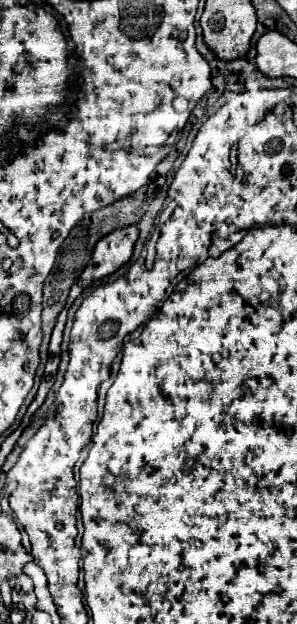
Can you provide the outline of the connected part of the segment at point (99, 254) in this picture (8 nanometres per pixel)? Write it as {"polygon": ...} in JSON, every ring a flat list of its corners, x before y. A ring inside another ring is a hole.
{"polygon":[[125,226,125,228,113,230,111,234,103,236,93,250,91,266,85,268,81,274,83,284,101,280,101,278,113,274,117,268,121,268,131,258,137,236,139,236,137,226]]}

